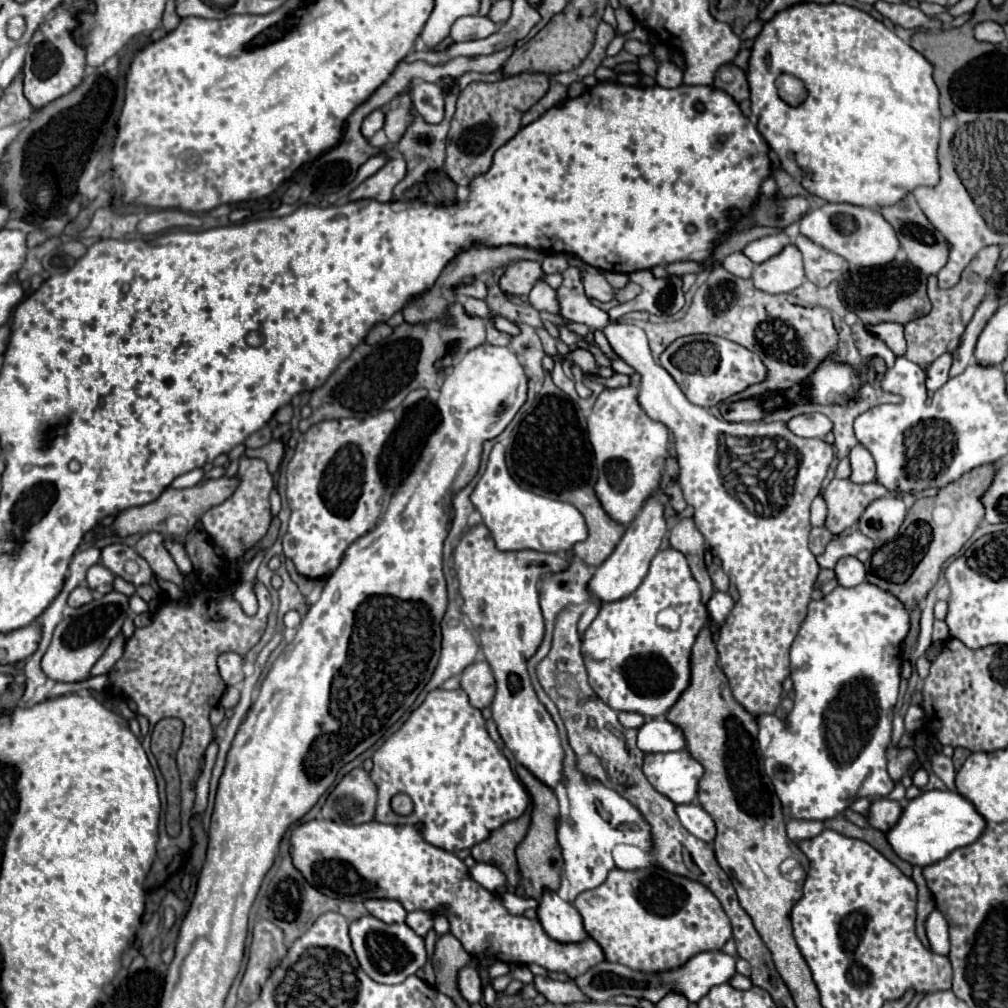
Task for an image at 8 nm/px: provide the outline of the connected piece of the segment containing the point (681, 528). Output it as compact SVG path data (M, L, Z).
M680 519L672 529L670 529L670 545L678 549L680 553L686 555L688 565L692 569L692 575L696 577L700 589L702 589L702 599L708 603L708 599L714 593L710 575L704 565L704 537L702 533L694 527L692 519Z

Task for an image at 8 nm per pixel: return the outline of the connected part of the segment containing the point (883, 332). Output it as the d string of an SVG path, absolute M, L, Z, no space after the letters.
M876 323L876 325L866 325L870 333L874 333L878 339L882 339L896 357L906 353L906 341L904 341L904 327L900 323Z

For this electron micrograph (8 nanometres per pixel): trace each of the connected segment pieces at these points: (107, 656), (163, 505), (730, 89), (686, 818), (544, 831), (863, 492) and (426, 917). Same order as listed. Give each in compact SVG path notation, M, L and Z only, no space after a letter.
M122 633L116 635L116 639L112 639L112 643L108 645L108 649L104 651L104 655L98 659L98 663L92 667L90 671L90 677L96 677L96 675L104 675L110 671L110 667L122 657L122 651L124 651L124 641L126 637Z
M220 477L220 479L206 479L190 489L174 489L174 487L168 487L156 501L152 503L146 503L146 505L140 505L140 507L130 507L130 509L124 509L116 521L114 521L114 527L116 527L116 535L120 537L128 537L128 535L134 535L134 533L146 533L146 531L158 531L158 533L166 533L166 521L170 515L182 515L188 519L190 527L198 523L198 519L204 515L204 511L208 511L210 507L216 507L220 505L222 501L226 501L234 491L236 487L240 485L240 477Z
M730 65L730 69L732 69L732 73L734 73L734 81L732 81L732 83L722 83L720 79L716 79L714 85L720 87L720 89L724 89L726 93L730 93L730 95L740 103L740 101L744 101L744 99L750 97L750 87L748 87L746 71L742 71L742 69L736 67L736 65Z
M678 805L676 807L676 813L680 817L680 823L698 839L706 841L706 843L712 843L714 837L716 837L716 827L714 827L714 821L712 817L700 807L700 805Z
M518 765L516 767L516 773L520 777L520 781L524 783L526 791L530 793L532 797L532 823L530 823L530 829L528 829L528 835L524 837L524 841L518 845L516 849L516 857L520 861L520 871L522 871L522 885L526 889L526 893L540 901L540 895L544 889L550 889L550 891L556 891L560 887L560 873L562 873L562 851L560 851L560 845L556 841L556 821L558 821L558 799L554 795L554 791L550 787L546 787L544 783L540 783L526 767Z
M832 479L822 493L826 499L826 505L828 505L826 529L834 535L840 535L844 529L858 523L860 515L872 501L876 501L888 493L890 491L876 481L858 485L852 481Z
M412 911L406 917L406 925L420 937L426 937L426 933L432 929L432 915L426 911Z

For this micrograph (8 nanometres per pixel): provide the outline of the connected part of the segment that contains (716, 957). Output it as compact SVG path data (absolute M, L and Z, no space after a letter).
M702 951L696 953L688 963L672 969L672 971L660 971L660 973L646 973L646 971L634 971L630 967L624 967L620 963L602 961L596 967L588 969L584 975L576 977L576 985L592 999L592 1001L610 1001L616 995L630 995L636 999L648 999L650 1003L658 1003L670 993L684 995L690 1003L698 1003L708 991L716 985L730 983L730 979L736 975L736 959L732 955L726 955L722 951Z

